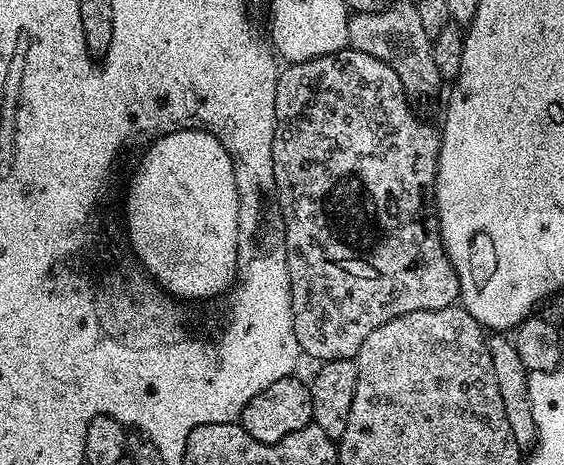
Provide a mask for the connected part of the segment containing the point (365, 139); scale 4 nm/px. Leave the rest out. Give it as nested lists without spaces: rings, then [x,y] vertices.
[[[349,46],[339,52],[283,67],[278,73],[272,170],[278,191],[278,205],[286,227],[286,261],[292,294],[292,322],[299,349],[305,355],[307,352],[317,362],[357,357],[360,346],[364,346],[364,338],[368,338],[368,334],[372,334],[376,326],[384,326],[384,322],[400,314],[412,314],[416,310],[449,308],[459,299],[458,275],[442,244],[438,213],[434,210],[434,183],[438,169],[438,151],[442,145],[440,132],[428,121],[418,120],[417,114],[410,107],[412,101],[406,95],[404,82],[400,82],[400,74],[396,74],[396,70],[388,66],[388,62],[380,62],[380,58],[372,58],[372,54],[364,54]]]

